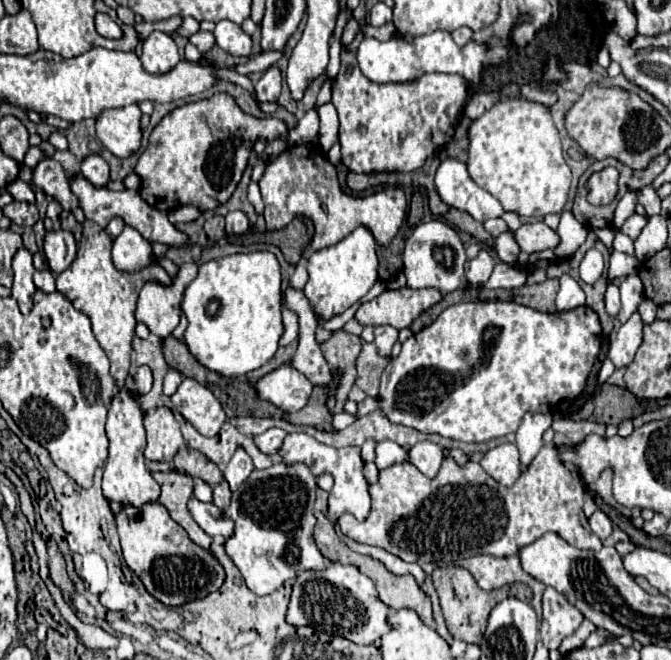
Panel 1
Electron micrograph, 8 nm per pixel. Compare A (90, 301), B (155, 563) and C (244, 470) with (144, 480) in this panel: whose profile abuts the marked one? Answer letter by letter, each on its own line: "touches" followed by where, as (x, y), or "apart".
A: touches (127, 378)
B: touches (140, 506)
C: apart

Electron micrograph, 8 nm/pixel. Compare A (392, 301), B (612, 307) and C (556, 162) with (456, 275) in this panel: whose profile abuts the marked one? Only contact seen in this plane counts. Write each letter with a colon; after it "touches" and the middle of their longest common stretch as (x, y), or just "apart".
A: touches (426, 287)
B: apart
C: apart

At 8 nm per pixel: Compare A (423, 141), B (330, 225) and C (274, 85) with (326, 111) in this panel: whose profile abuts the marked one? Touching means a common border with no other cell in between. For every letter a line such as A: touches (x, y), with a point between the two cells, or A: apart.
A: touches (338, 119)
B: touches (322, 150)
C: apart

